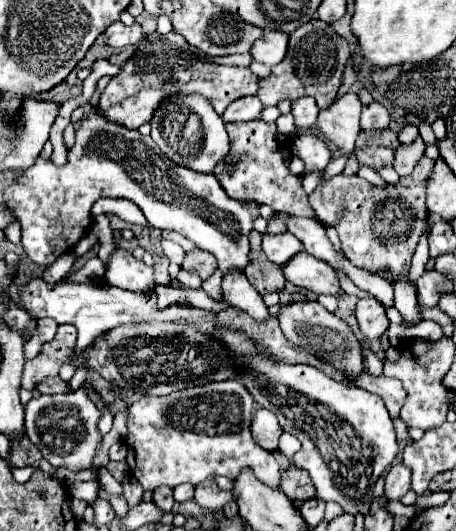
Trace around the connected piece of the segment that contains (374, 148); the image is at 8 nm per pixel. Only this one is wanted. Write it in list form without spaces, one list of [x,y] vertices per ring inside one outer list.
[[[390,129],[382,131],[362,131],[356,139],[356,155],[360,163],[370,165],[372,169],[380,169],[392,165],[394,151],[400,145],[398,135]]]

